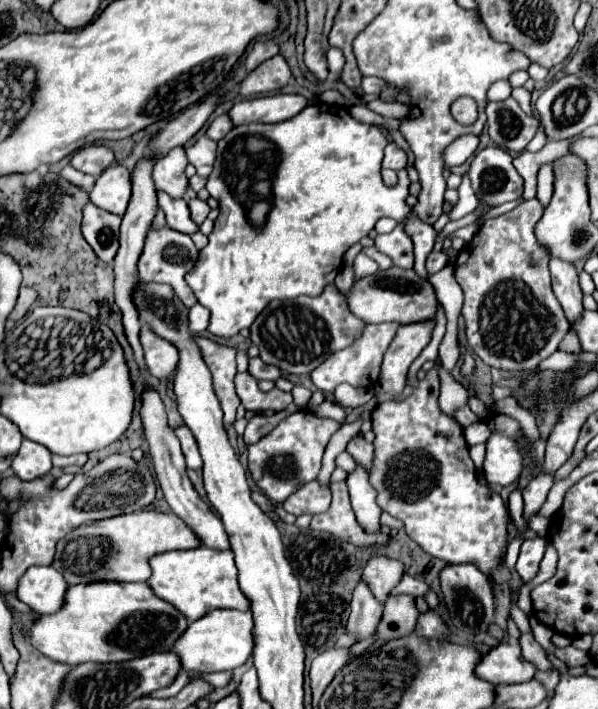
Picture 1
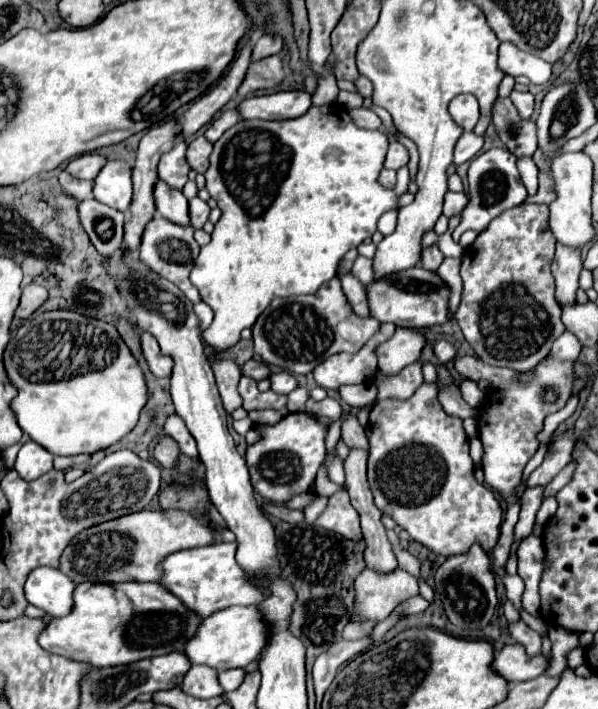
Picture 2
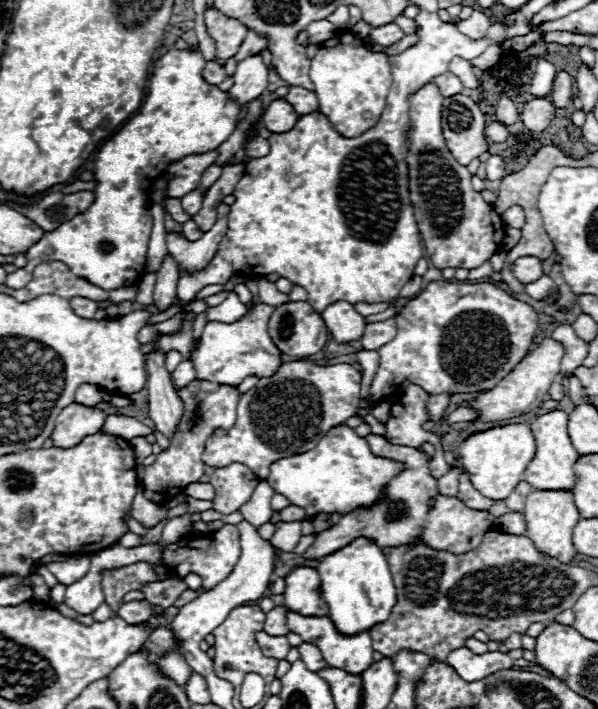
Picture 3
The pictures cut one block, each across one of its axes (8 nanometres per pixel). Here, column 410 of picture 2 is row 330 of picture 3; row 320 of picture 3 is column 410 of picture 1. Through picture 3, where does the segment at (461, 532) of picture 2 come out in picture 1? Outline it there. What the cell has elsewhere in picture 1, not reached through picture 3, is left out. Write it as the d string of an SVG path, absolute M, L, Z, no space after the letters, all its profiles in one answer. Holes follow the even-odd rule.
M434 368L434 370L430 370L430 372L426 374L424 380L420 380L418 388L414 390L414 394L412 394L410 398L406 398L406 400L402 400L402 402L382 402L382 404L378 404L378 406L372 410L372 430L374 430L376 438L374 438L374 460L372 460L372 468L370 468L370 484L372 484L374 490L378 492L378 498L376 498L376 500L378 500L380 508L382 508L384 512L392 514L394 518L402 520L406 534L408 534L414 542L418 542L424 552L428 552L430 556L440 558L440 560L444 560L444 562L448 562L448 564L472 562L472 564L476 564L484 574L490 574L490 572L496 568L496 562L504 556L504 546L506 546L506 536L508 536L506 526L508 526L510 514L508 514L508 510L506 510L500 494L492 492L488 486L478 484L478 480L476 480L476 476L474 476L476 468L474 468L474 462L472 462L472 458L470 458L470 454L468 454L468 444L466 444L466 440L464 440L464 432L462 432L460 424L458 424L454 418L450 418L448 414L444 414L444 412L440 410L440 406L438 406L438 388L440 388L440 380L438 380L438 370Z

